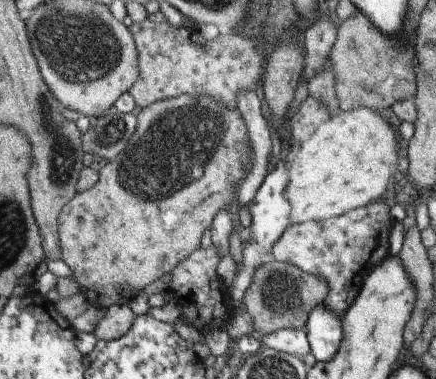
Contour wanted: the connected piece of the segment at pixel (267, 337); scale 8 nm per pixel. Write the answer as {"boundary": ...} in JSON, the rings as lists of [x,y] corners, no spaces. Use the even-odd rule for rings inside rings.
{"boundary":[[[284,328],[272,333],[261,333],[260,340],[265,347],[304,358],[311,352],[307,333],[304,330]]]}

